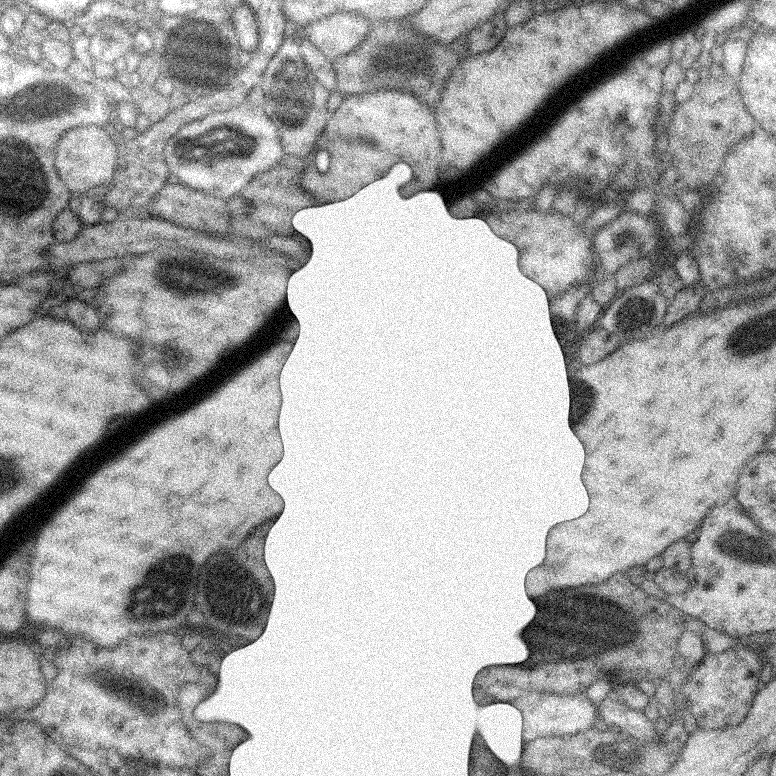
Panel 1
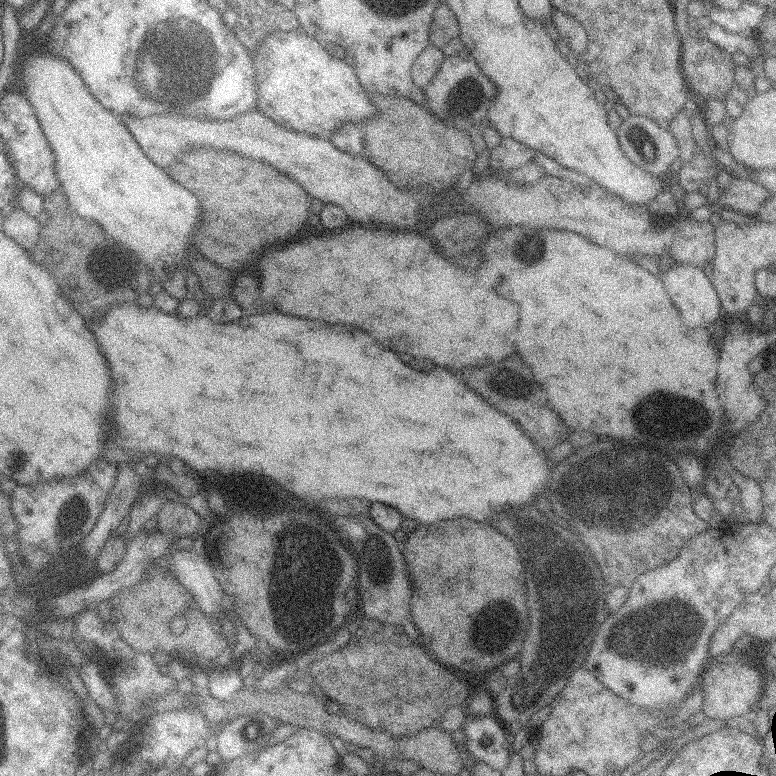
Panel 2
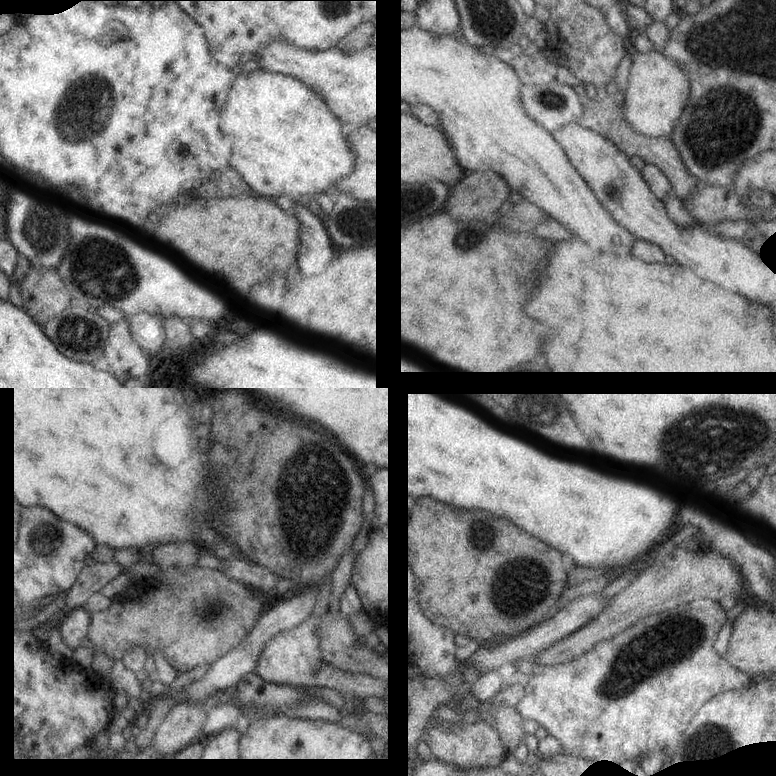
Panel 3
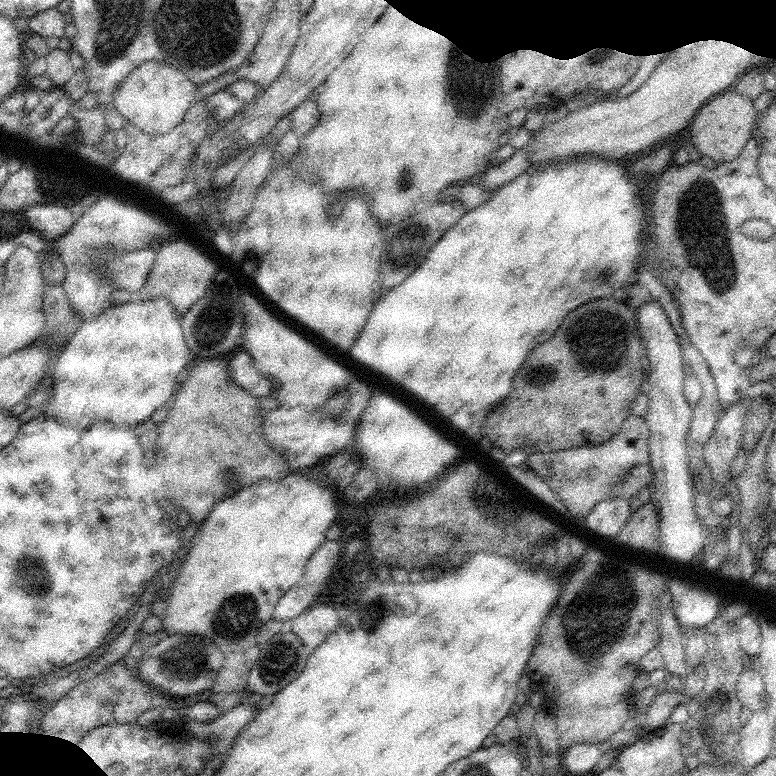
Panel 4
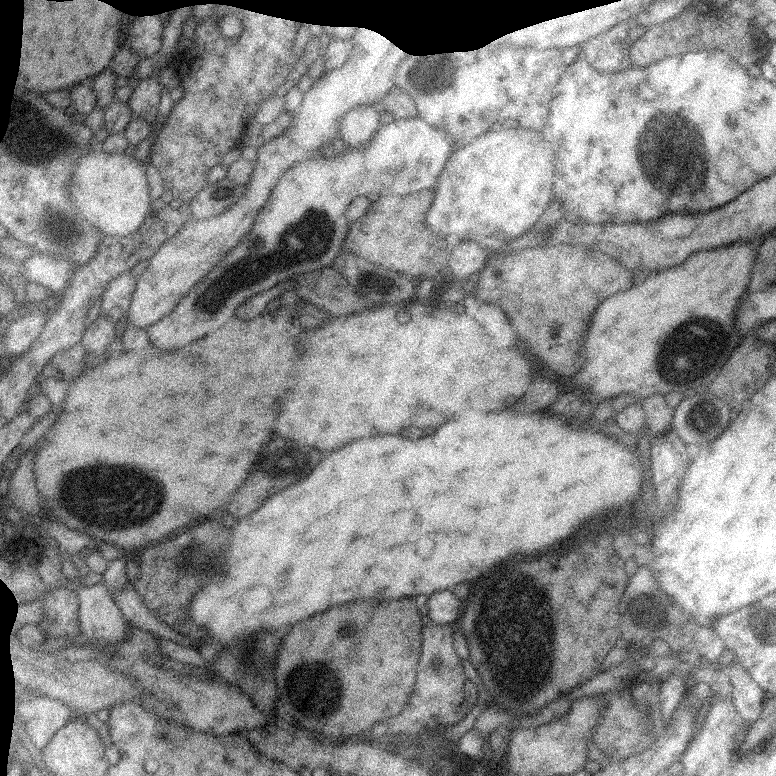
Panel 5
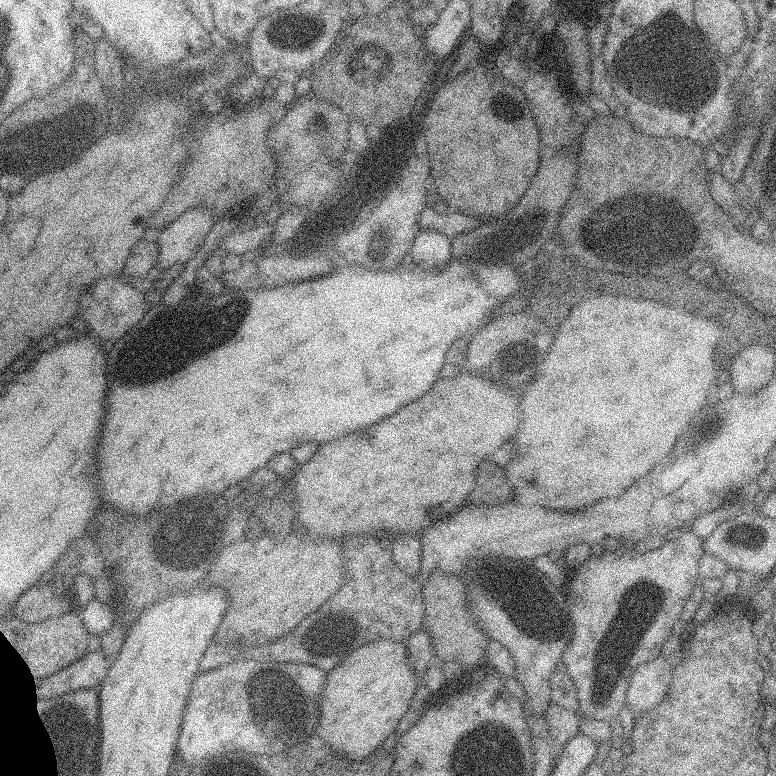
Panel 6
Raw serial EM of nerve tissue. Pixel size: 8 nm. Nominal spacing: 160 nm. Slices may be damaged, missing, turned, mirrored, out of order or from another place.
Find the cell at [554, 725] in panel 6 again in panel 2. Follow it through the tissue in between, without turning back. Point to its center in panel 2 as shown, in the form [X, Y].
[442, 27]

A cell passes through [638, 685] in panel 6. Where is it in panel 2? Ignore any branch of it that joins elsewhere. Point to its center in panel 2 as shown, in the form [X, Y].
[532, 1]

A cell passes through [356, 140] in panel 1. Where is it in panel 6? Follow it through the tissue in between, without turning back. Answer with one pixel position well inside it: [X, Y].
[363, 699]

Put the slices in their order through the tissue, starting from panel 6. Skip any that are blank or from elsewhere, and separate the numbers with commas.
6, 2, 5, 3, 4, 1

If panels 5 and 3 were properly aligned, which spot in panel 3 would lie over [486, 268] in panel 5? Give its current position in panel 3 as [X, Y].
[272, 212]

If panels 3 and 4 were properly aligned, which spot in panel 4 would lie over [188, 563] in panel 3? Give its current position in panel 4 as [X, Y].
[540, 634]

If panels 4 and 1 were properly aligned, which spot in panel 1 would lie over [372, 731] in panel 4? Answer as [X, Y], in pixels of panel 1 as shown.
[688, 424]

